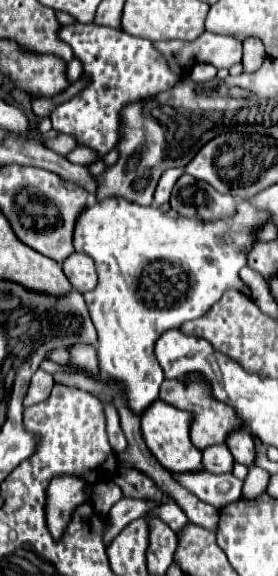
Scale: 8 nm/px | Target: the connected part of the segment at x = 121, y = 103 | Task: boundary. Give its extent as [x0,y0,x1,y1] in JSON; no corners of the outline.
[52,22,182,160]

